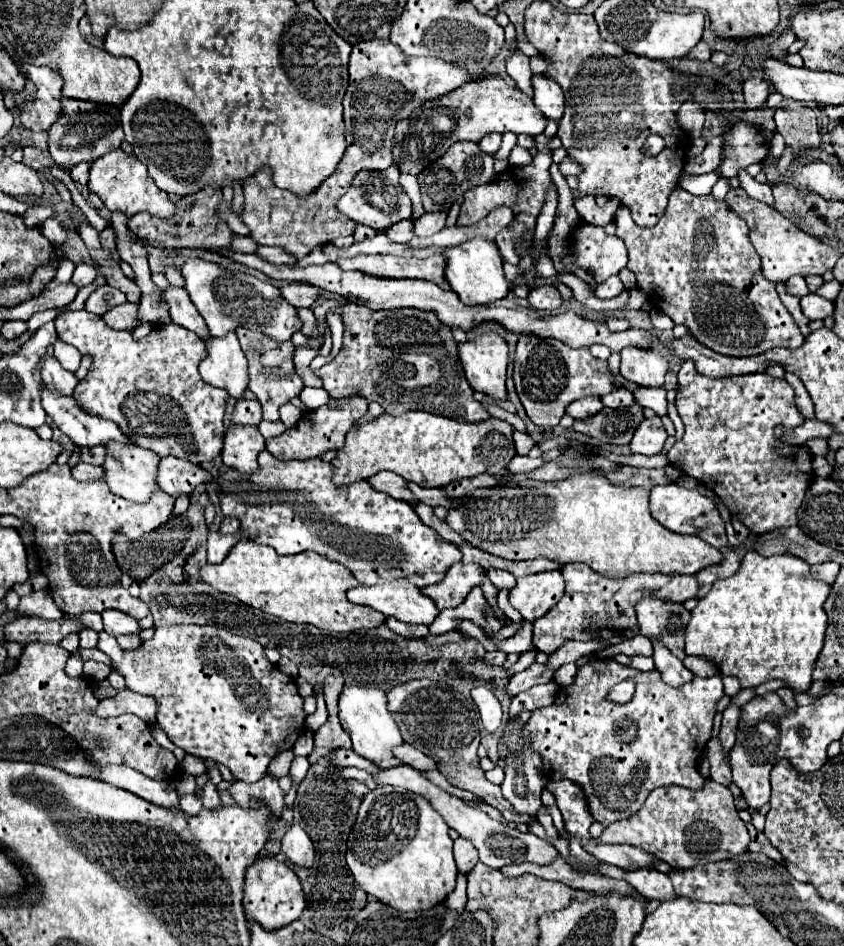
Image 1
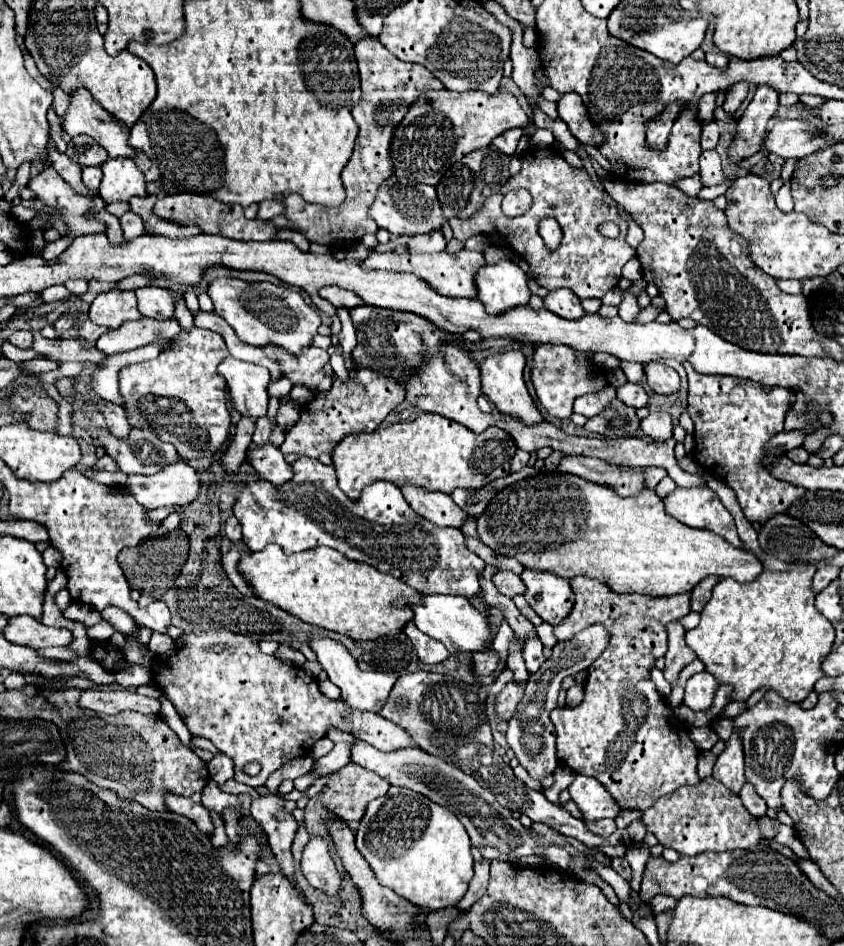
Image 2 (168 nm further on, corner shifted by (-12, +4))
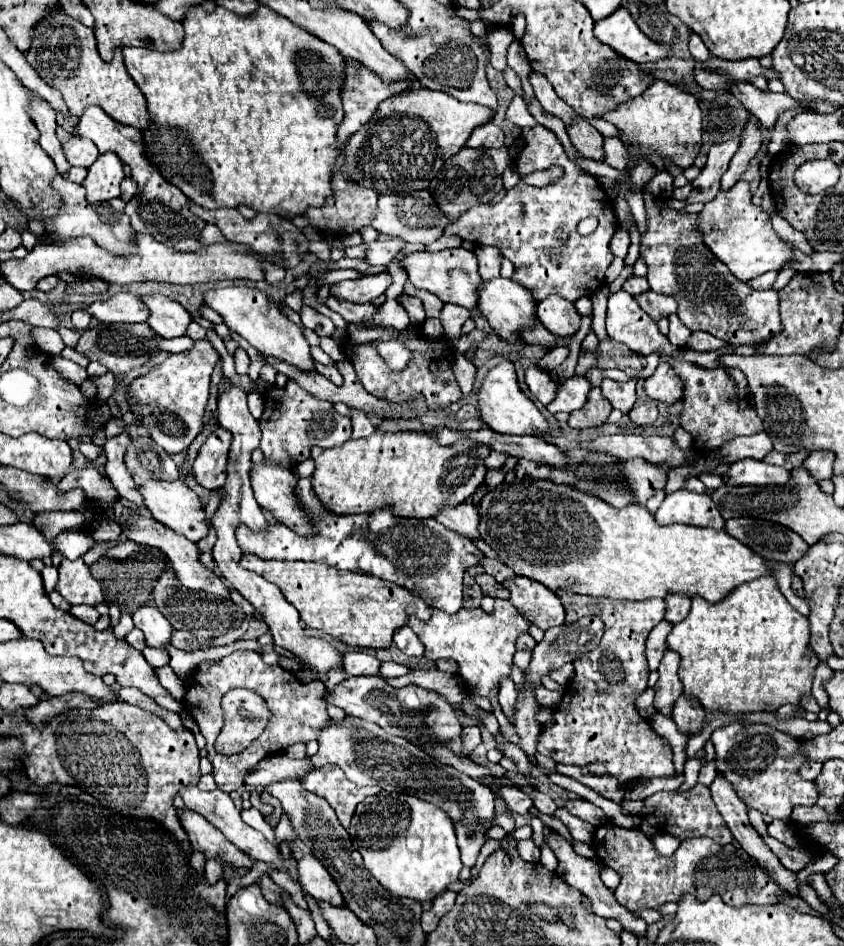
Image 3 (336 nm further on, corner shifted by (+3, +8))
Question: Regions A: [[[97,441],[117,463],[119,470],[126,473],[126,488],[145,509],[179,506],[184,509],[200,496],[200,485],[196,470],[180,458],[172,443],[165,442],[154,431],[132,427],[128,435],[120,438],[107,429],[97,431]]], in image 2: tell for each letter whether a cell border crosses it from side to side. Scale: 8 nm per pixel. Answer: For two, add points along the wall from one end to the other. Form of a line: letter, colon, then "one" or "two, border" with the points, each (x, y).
A: two, border (179, 458), (177, 457), (172, 462), (168, 462), (154, 473), (133, 472), (128, 476)

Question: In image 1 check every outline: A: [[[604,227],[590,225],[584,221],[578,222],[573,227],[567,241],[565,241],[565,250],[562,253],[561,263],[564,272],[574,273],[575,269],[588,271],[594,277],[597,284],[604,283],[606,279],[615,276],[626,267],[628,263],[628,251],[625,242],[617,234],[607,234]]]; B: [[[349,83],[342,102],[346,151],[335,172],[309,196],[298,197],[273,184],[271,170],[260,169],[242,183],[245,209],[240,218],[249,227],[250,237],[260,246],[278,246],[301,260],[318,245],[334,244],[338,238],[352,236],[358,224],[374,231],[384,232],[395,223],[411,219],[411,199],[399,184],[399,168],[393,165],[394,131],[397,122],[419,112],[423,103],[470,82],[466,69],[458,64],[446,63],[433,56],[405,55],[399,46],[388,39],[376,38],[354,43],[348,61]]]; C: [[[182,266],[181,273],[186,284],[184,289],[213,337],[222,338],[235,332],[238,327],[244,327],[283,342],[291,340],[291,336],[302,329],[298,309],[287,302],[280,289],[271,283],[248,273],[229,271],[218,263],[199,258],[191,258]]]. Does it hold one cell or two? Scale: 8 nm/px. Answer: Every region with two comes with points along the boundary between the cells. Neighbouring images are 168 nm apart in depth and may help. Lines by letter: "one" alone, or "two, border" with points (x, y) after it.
A: one
B: two, border (392, 165), (382, 170), (361, 170), (336, 201), (335, 206), (358, 223)
C: one

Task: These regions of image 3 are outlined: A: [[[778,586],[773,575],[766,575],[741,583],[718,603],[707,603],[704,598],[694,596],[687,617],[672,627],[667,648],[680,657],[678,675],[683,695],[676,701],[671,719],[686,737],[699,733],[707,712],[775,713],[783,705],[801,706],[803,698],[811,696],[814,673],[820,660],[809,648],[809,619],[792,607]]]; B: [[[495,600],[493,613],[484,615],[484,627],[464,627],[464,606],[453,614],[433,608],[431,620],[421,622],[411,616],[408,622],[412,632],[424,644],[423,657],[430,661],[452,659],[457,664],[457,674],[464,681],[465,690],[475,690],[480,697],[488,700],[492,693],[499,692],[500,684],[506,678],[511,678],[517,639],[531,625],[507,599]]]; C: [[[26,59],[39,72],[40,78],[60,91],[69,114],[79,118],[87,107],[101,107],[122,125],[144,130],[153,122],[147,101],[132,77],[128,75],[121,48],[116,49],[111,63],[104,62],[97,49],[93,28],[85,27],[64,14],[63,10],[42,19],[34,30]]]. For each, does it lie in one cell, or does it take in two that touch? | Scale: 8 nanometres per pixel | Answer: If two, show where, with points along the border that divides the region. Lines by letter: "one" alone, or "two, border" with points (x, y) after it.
A: two, border (683, 695), (694, 698), (707, 711)
B: one
C: one

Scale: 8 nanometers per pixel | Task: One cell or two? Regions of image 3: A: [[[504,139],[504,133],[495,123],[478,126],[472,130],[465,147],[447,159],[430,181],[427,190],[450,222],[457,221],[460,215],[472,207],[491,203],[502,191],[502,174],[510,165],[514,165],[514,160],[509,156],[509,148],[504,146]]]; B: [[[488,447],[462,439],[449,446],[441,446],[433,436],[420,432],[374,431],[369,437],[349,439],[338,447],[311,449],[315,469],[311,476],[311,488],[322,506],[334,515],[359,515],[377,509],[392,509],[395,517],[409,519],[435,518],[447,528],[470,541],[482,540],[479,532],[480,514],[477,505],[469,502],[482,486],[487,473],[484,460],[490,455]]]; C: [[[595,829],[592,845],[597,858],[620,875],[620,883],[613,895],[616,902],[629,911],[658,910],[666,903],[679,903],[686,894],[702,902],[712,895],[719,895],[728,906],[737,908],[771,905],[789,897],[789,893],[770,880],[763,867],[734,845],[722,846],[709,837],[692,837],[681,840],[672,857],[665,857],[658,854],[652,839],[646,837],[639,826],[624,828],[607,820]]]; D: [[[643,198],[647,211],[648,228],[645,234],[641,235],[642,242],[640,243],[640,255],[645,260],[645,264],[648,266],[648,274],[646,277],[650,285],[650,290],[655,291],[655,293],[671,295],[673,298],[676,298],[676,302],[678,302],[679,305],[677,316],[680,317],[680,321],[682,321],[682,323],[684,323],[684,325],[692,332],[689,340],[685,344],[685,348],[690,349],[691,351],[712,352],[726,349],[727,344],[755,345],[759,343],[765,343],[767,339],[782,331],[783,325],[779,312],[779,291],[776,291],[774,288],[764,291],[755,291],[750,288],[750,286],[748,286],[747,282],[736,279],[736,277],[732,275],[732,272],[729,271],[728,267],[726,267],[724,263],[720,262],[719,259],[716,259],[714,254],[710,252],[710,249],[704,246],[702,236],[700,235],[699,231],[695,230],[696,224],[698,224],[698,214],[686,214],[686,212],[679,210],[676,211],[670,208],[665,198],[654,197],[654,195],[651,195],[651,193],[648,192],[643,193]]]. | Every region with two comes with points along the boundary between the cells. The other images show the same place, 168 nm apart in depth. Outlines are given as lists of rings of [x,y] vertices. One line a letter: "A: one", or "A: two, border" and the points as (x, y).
A: two, border (465, 146), (472, 148), (503, 146)
B: two, border (467, 501), (461, 502), (456, 506), (447, 506), (435, 518)
C: one
D: two, border (692, 332), (701, 330), (713, 334), (726, 344)

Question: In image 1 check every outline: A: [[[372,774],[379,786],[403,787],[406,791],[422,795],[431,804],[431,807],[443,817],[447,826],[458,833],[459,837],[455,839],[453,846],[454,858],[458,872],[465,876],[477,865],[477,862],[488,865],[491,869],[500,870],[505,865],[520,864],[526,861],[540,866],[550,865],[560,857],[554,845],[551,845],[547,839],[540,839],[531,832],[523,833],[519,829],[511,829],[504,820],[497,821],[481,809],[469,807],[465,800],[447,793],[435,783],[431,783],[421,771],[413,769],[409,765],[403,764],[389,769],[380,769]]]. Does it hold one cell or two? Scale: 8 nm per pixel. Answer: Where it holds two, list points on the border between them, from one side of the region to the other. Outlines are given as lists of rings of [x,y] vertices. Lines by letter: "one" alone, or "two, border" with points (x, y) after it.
A: two, border (459, 837), (466, 838), (473, 845), (479, 861)

